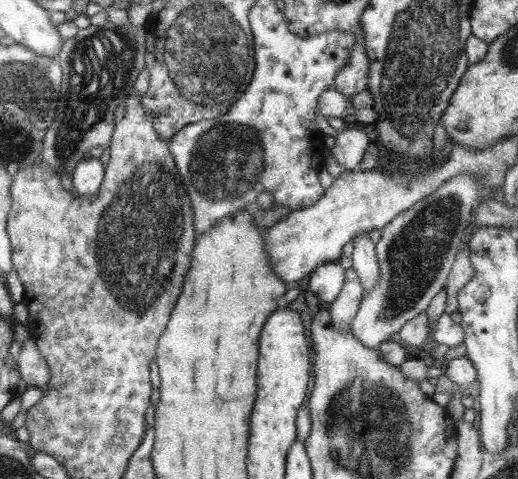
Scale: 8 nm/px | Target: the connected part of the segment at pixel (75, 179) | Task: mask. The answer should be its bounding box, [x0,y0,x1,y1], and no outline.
[72,158,106,196]

